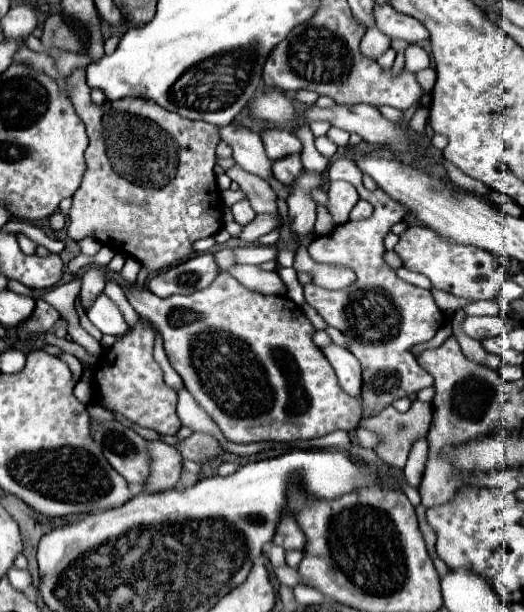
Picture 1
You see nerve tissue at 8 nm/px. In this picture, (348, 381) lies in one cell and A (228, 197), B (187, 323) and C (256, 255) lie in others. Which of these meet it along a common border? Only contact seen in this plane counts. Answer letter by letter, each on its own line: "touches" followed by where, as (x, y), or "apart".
A: apart
B: touches (336, 375)
C: apart

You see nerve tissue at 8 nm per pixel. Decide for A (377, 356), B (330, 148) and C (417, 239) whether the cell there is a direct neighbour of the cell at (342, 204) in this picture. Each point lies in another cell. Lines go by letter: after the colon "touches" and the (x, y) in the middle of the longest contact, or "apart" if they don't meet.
A: touches (350, 184)
B: apart
C: apart

